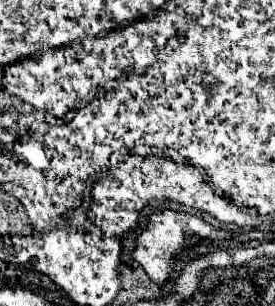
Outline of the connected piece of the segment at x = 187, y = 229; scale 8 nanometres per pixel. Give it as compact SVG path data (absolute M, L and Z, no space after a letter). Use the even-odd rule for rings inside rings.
M158 210L158 212L152 212L148 216L144 230L136 238L136 248L132 250L132 260L136 260L146 270L146 274L158 286L162 286L168 280L174 256L183 249L185 241L191 239L199 240L200 237L200 239L208 239L214 242L215 240L226 240L231 236L235 235L230 235L230 232L225 229L214 228L199 216L192 216L192 214L186 214L186 212L174 212L174 210Z

